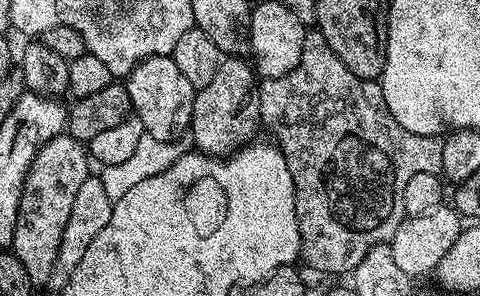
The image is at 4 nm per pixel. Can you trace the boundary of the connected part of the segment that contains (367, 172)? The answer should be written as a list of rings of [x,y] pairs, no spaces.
[[[319,30],[305,31],[302,42],[302,58],[298,58],[298,66],[294,66],[294,70],[290,70],[290,74],[282,74],[282,78],[273,80],[260,80],[258,87],[260,89],[260,118],[263,127],[272,131],[273,137],[271,136],[271,139],[278,145],[280,152],[290,166],[290,178],[294,178],[298,232],[300,234],[300,260],[303,263],[308,263],[314,271],[325,272],[328,276],[340,276],[343,272],[344,275],[351,274],[358,266],[358,262],[362,262],[362,258],[366,258],[366,254],[370,254],[370,250],[374,250],[374,246],[389,243],[394,230],[398,230],[398,226],[403,222],[405,214],[402,206],[402,190],[406,186],[406,182],[410,182],[410,178],[414,178],[414,174],[440,172],[444,141],[440,136],[423,136],[406,130],[406,126],[402,126],[402,122],[398,122],[398,118],[394,118],[394,114],[390,114],[379,83],[375,80],[358,78],[358,74],[354,74],[354,70],[350,70],[350,66],[346,66],[346,62],[342,62],[342,58],[338,58],[338,54],[334,54],[334,50],[330,50],[326,38],[322,38]]]

